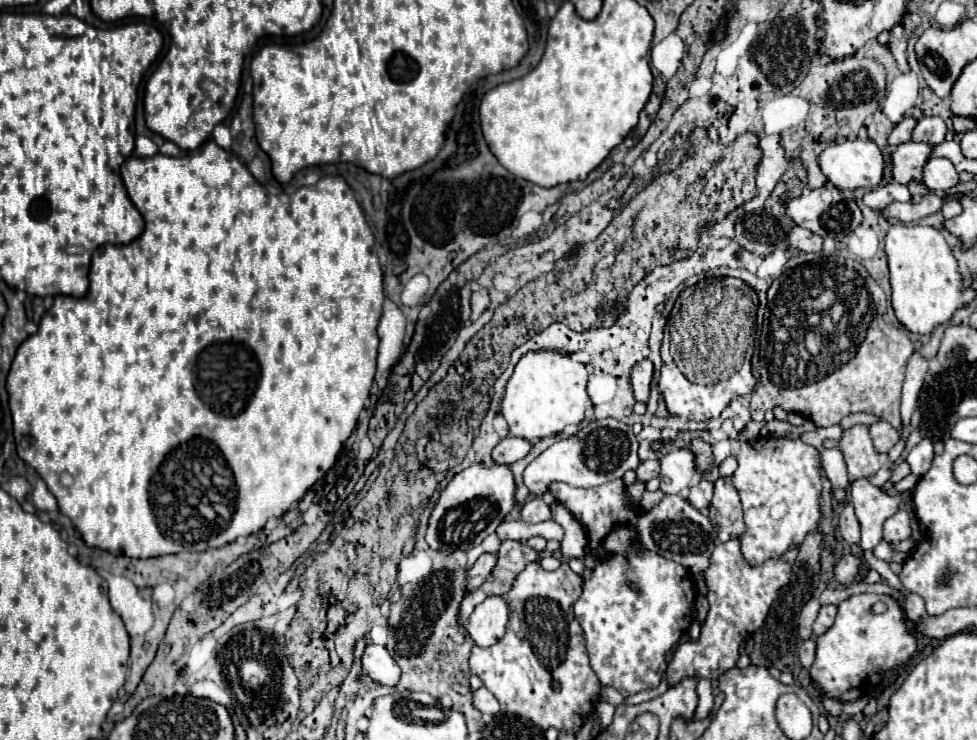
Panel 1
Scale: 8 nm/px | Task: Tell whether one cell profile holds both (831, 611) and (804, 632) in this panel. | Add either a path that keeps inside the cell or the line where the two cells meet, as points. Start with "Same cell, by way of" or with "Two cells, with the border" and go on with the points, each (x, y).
Two cells, with the border (814, 637), (812, 627), (815, 623), (815, 620), (817, 619), (819, 610), (821, 609), (822, 605)

